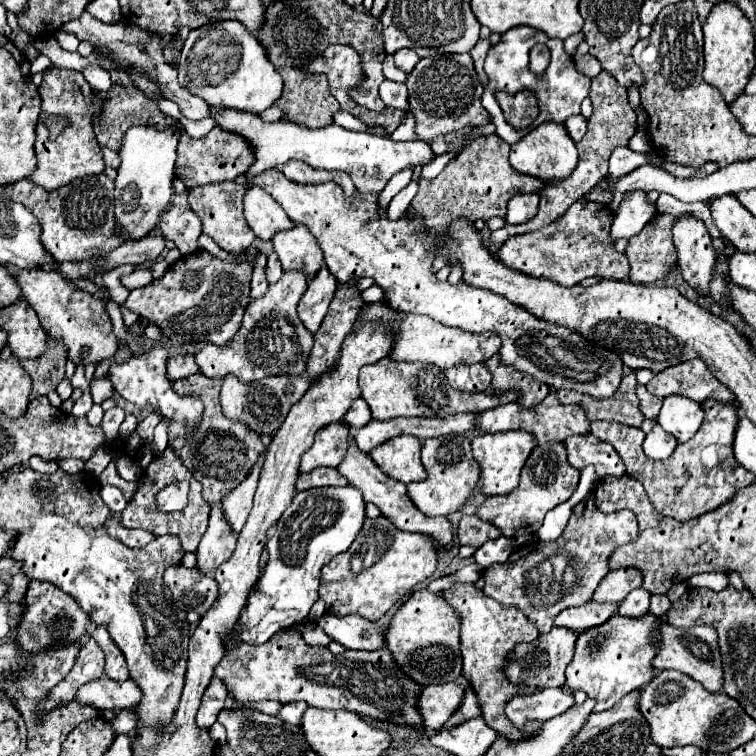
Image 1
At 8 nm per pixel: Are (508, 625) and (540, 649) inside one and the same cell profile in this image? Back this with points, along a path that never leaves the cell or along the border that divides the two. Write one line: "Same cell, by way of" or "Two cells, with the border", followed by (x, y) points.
Two cells, with the border (542, 633), (538, 640), (531, 643), (522, 643), (516, 647), (514, 657), (512, 657), (511, 661), (508, 661), (506, 673)

